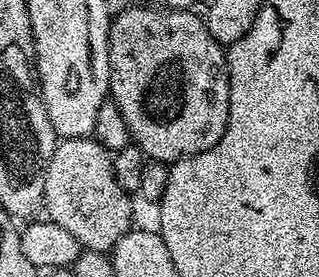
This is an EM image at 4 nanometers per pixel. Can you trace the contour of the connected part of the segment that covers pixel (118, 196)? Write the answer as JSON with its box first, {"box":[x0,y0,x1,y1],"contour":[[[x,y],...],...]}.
{"box":[43,136,133,253],"contour":[[[92,136],[70,138],[57,143],[50,158],[50,166],[46,170],[43,215],[64,227],[72,237],[78,238],[81,249],[90,252],[111,253],[112,247],[133,227],[133,197],[126,190],[122,190],[122,186],[118,186],[118,178],[114,178],[112,157],[113,153],[103,148]]]}

